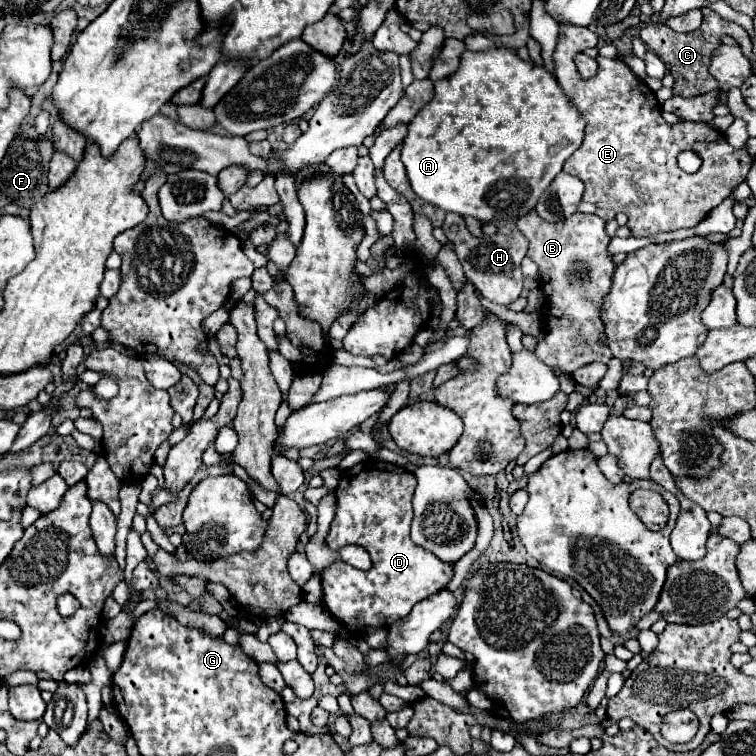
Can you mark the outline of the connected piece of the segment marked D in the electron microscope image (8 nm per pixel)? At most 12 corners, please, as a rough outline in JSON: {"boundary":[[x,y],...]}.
{"boundary":[[346,470],[326,544],[366,572],[322,570],[322,606],[352,638],[444,590],[454,562],[410,540],[412,472]]}

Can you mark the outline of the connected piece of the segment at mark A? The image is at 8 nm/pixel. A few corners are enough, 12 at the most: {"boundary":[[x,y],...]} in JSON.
{"boundary":[[468,50],[408,124],[416,196],[518,220],[586,122],[544,66]]}

